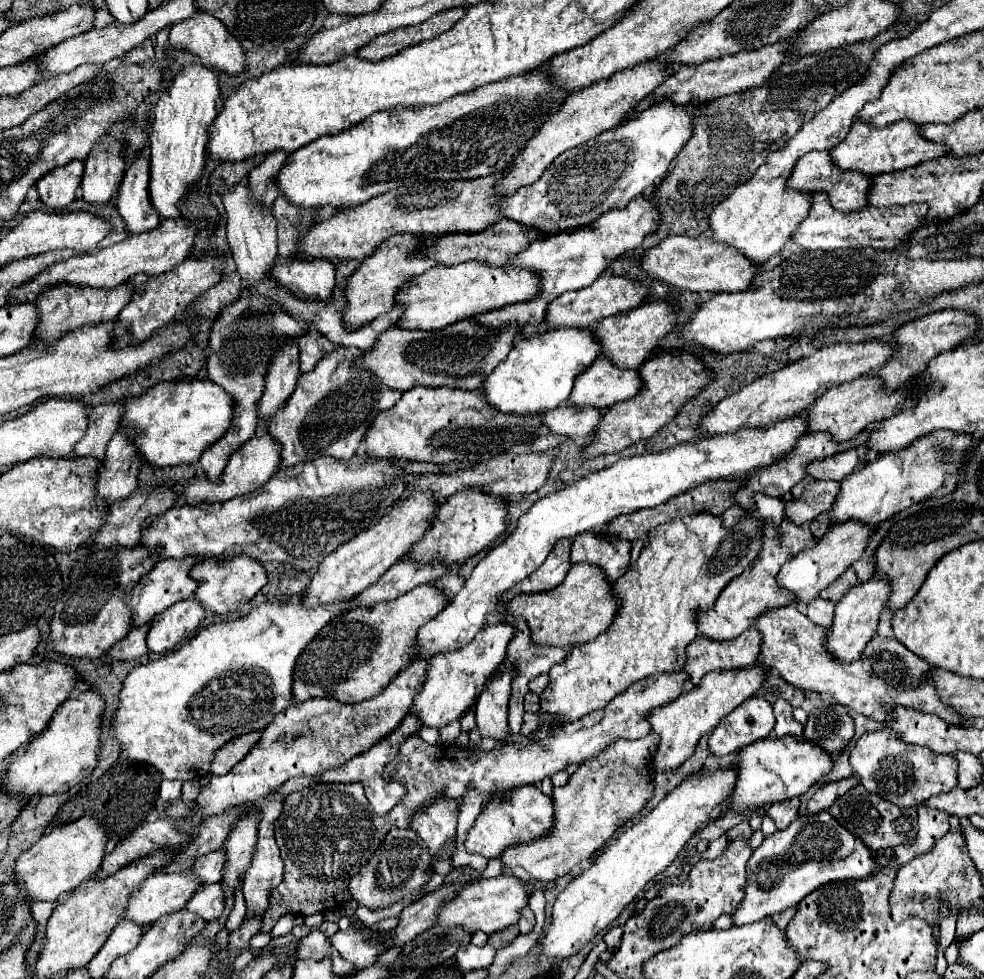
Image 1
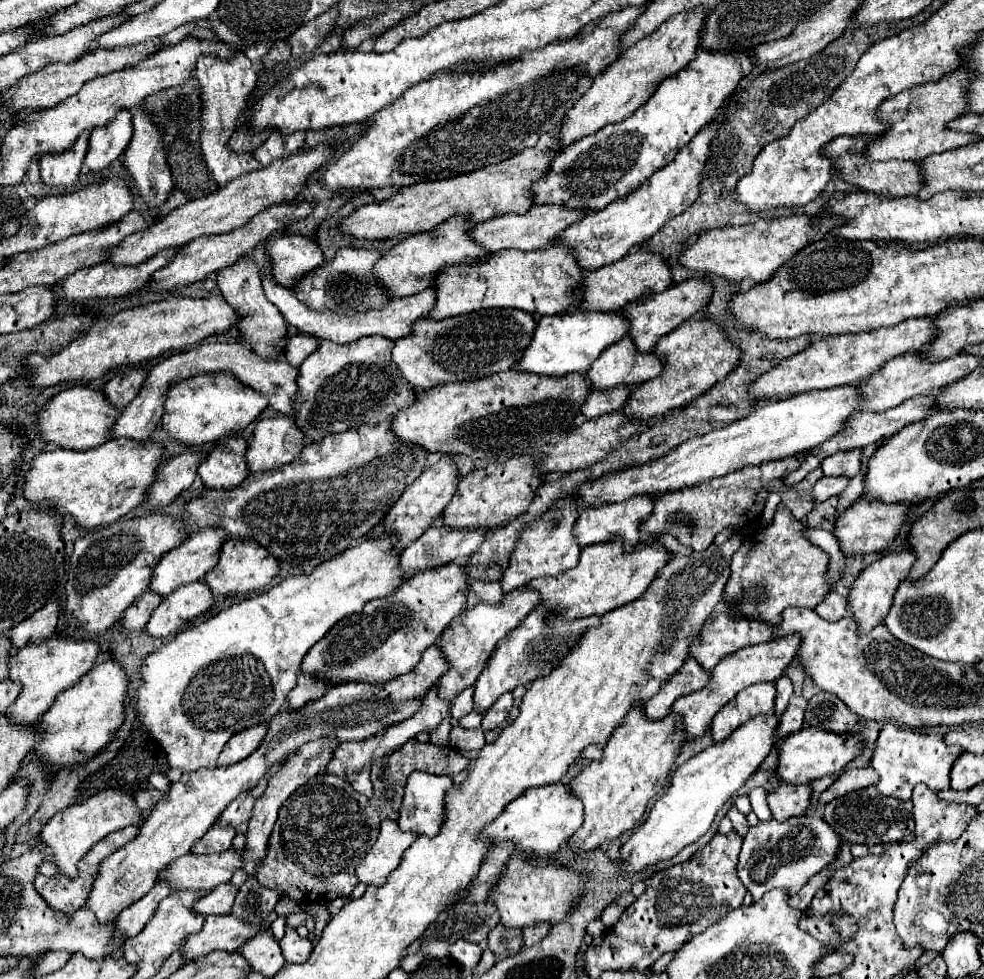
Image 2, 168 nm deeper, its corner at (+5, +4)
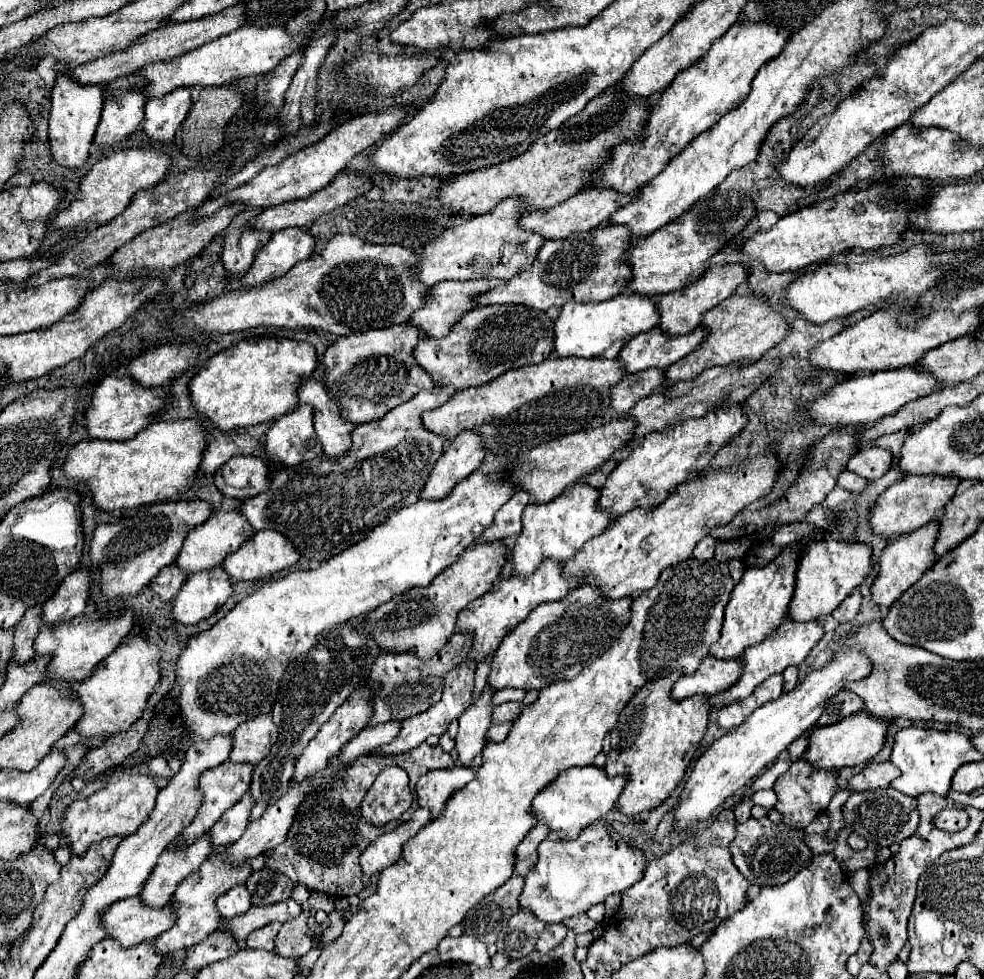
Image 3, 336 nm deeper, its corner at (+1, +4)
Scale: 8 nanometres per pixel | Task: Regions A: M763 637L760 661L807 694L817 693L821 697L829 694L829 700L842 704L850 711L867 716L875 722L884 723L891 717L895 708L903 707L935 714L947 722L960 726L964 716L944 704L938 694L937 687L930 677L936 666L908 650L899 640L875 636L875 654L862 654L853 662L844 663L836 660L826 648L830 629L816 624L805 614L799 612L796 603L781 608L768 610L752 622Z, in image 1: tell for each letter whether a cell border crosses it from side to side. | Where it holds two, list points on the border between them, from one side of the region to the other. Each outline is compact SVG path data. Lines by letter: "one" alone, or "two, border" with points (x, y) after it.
A: one

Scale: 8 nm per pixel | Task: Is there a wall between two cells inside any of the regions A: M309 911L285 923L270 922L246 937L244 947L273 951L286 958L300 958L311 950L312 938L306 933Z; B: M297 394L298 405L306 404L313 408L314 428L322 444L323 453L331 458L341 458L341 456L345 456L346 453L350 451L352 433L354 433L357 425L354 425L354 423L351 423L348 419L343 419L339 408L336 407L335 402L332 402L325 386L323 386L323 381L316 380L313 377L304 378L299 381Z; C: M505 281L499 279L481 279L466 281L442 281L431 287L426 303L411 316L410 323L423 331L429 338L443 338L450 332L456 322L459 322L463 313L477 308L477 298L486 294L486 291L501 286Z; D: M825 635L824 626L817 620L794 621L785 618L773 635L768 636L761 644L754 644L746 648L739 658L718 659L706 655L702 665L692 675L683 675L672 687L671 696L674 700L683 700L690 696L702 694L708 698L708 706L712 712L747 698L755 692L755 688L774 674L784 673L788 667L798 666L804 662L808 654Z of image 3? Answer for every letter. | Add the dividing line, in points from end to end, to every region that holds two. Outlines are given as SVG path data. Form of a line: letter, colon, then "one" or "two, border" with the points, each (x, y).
A: two, border (283, 923), (275, 936), (273, 951)
B: one
C: one
D: two, border (739, 658), (742, 664), (742, 671), (734, 683), (728, 688), (707, 697)

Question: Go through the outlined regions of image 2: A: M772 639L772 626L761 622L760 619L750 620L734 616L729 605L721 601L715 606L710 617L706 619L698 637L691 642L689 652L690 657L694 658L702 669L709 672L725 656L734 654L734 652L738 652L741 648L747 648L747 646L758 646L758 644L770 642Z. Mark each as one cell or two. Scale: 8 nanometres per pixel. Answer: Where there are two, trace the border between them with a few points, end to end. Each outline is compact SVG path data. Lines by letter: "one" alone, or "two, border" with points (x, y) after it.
A: one

